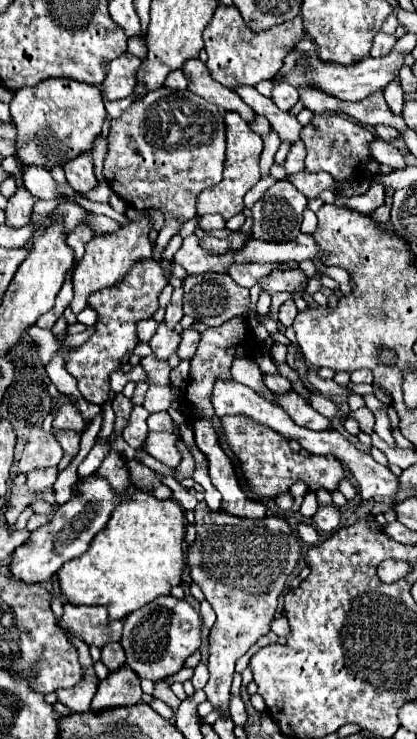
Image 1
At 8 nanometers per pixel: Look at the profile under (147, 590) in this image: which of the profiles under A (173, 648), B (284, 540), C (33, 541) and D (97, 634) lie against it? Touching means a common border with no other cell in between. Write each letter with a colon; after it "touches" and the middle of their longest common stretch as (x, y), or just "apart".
A: touches (146, 604)
B: touches (186, 556)
C: touches (93, 537)
D: touches (95, 605)

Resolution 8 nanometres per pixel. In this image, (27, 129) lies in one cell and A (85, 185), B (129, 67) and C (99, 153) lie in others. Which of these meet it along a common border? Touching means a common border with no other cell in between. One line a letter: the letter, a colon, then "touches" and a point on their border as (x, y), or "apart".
A: touches (76, 156)
B: touches (102, 93)
C: touches (94, 140)

